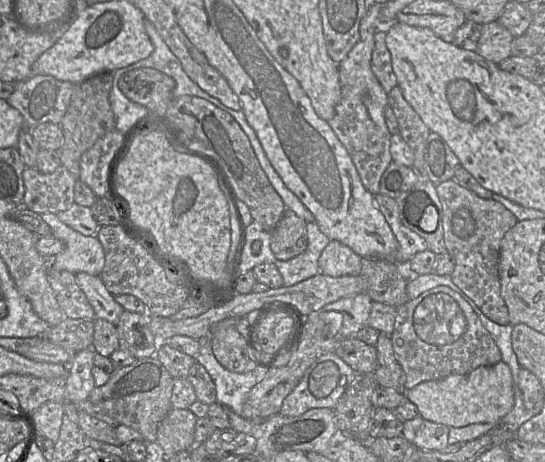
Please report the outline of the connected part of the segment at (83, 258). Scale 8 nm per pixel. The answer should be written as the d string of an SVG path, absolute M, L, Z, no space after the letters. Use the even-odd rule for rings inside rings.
M43 213L40 214L42 220L50 227L52 235L61 240L64 249L54 257L45 257L50 261L50 268L55 270L65 270L71 273L85 272L91 275L100 276L104 264L104 249L97 237L84 236L61 222L57 214Z

